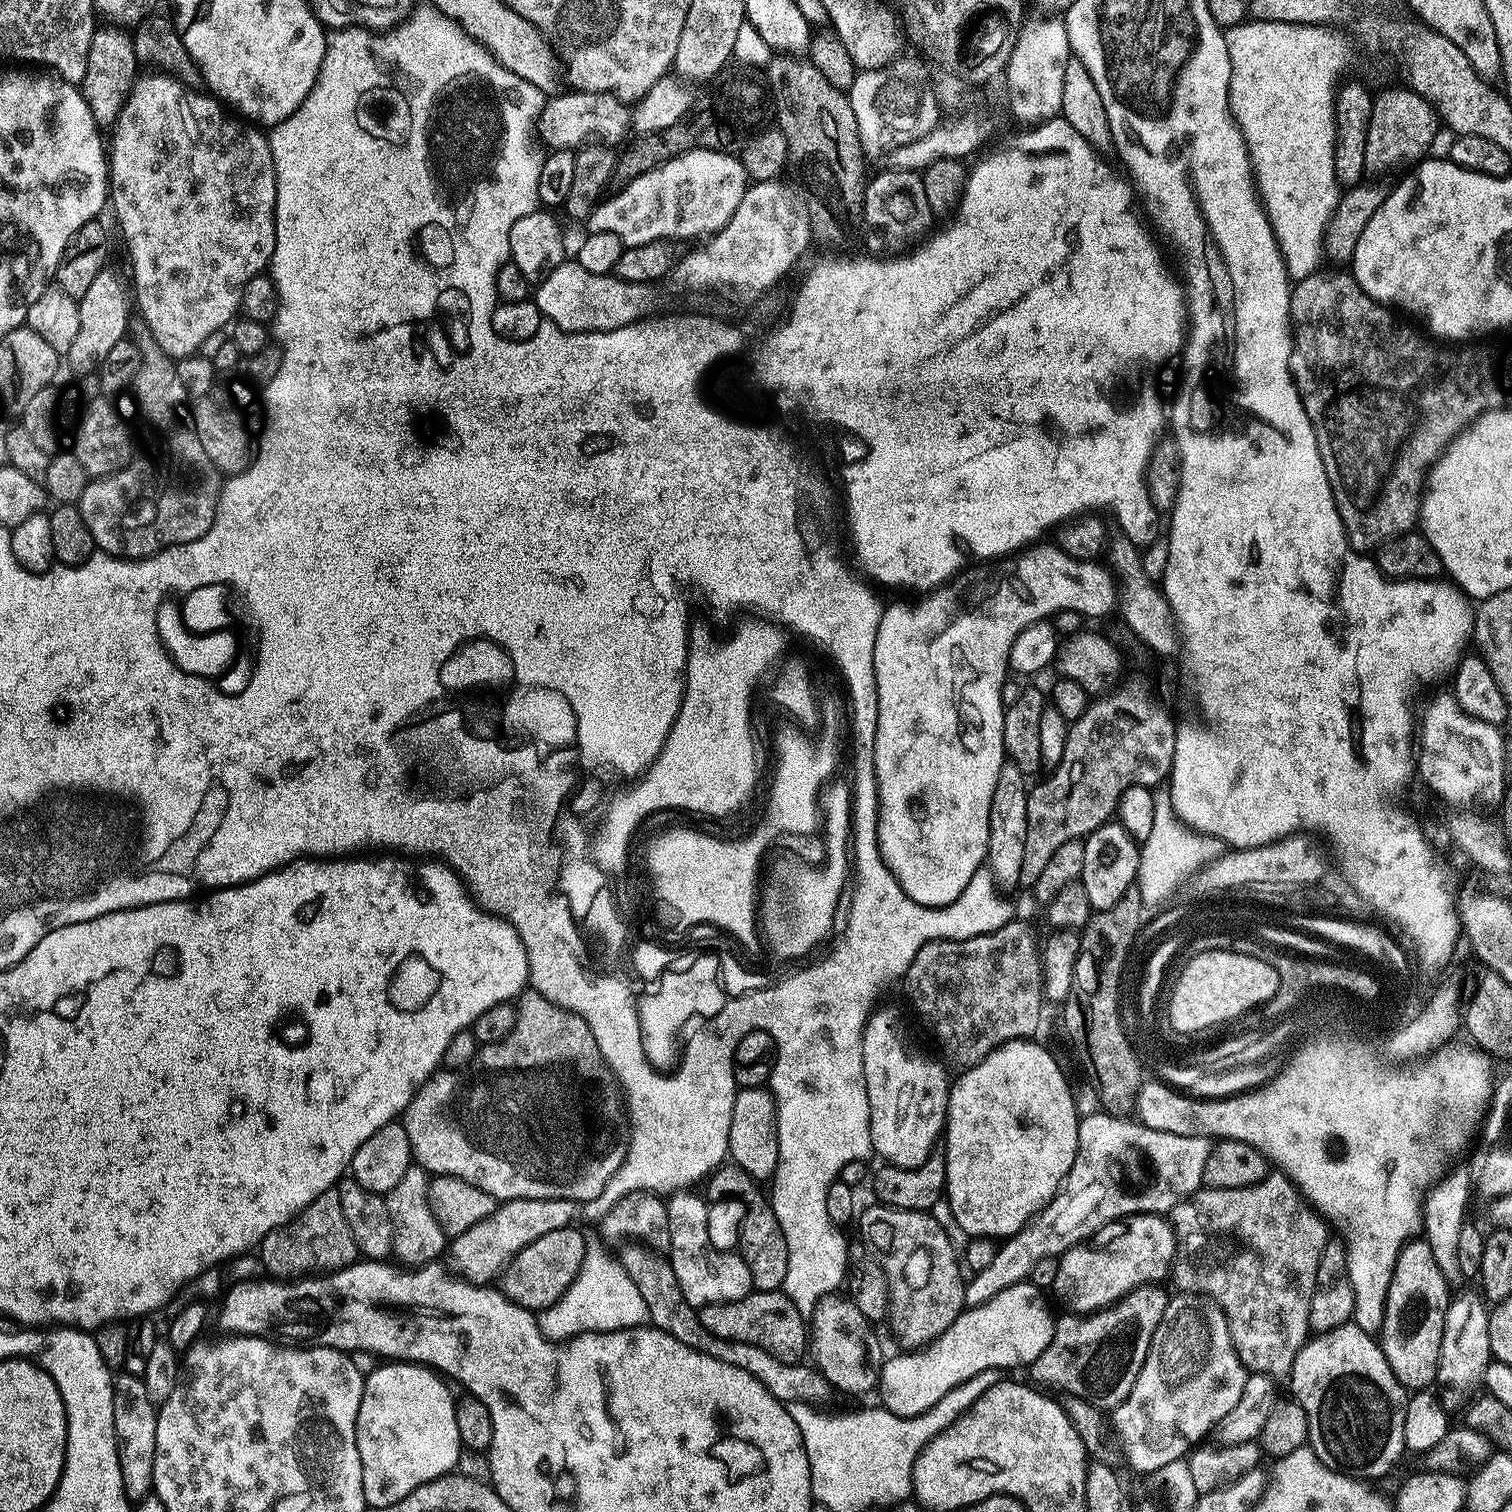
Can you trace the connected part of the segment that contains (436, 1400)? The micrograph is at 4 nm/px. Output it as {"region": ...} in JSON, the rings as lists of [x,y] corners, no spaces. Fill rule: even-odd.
{"region":[[[384,1362],[381,1368],[380,1365],[373,1367],[364,1378],[364,1393],[356,1419],[356,1445],[358,1458],[362,1462],[362,1494],[365,1505],[372,1510],[402,1502],[410,1490],[418,1490],[418,1486],[434,1478],[449,1475],[455,1469],[452,1467],[460,1460],[462,1445],[458,1438],[458,1422],[454,1419],[454,1395],[431,1367],[417,1364]]]}

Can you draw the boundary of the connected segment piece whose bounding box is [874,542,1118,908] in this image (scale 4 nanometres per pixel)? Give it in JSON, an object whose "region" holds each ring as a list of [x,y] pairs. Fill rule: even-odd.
{"region":[[[1033,543],[1019,555],[1012,554],[1007,558],[995,561],[993,568],[972,568],[969,572],[961,571],[951,582],[929,591],[921,600],[913,604],[892,604],[883,609],[878,622],[878,634],[874,638],[874,678],[878,686],[878,726],[874,734],[874,770],[876,771],[876,797],[878,798],[878,846],[886,866],[896,876],[902,890],[914,902],[918,902],[927,908],[945,908],[952,904],[970,886],[970,878],[974,878],[977,870],[985,867],[988,858],[988,843],[990,842],[990,802],[994,798],[994,786],[998,786],[998,774],[1006,762],[1004,750],[1004,709],[1006,707],[1006,690],[996,690],[994,686],[990,690],[994,692],[982,692],[984,700],[988,700],[986,708],[982,710],[982,728],[970,728],[968,724],[976,724],[978,720],[960,720],[956,724],[956,704],[954,696],[950,696],[944,690],[944,684],[930,682],[930,672],[926,670],[926,664],[918,658],[918,644],[926,648],[926,656],[938,656],[938,664],[1008,664],[1010,650],[1014,646],[1014,638],[1026,626],[1037,624],[1040,620],[1052,618],[1055,612],[1081,612],[1084,616],[1104,616],[1112,607],[1118,604],[1118,584],[1113,573],[1103,563],[1095,564],[1092,558],[1081,558],[1073,555],[1063,547],[1055,548],[1052,544]]]}

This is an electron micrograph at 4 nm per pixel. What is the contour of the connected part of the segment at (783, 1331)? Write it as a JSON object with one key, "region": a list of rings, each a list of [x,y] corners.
{"region":[[[783,1291],[757,1292],[731,1300],[725,1304],[707,1304],[699,1309],[700,1324],[723,1340],[746,1342],[750,1346],[758,1346],[787,1364],[798,1364],[805,1359],[808,1347],[808,1328],[806,1316],[794,1306],[794,1302]]]}

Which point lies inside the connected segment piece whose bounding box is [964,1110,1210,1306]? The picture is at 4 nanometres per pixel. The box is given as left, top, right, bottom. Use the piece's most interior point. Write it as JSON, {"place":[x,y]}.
{"place":[1122,1167]}

